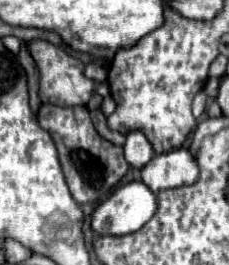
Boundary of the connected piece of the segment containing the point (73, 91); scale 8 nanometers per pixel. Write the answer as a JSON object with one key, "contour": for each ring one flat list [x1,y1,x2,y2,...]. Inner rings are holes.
{"contour":[[30,41,28,43,28,49,40,69,40,89,38,89,38,95,40,95,40,101,42,103,58,103,58,105,66,105,66,107,72,107,72,105,86,105,88,99,92,95,102,95,106,97,110,93,110,87,108,83,96,83,92,79,88,79,84,75,84,63,72,55,68,55,64,49,48,43,48,41]]}

